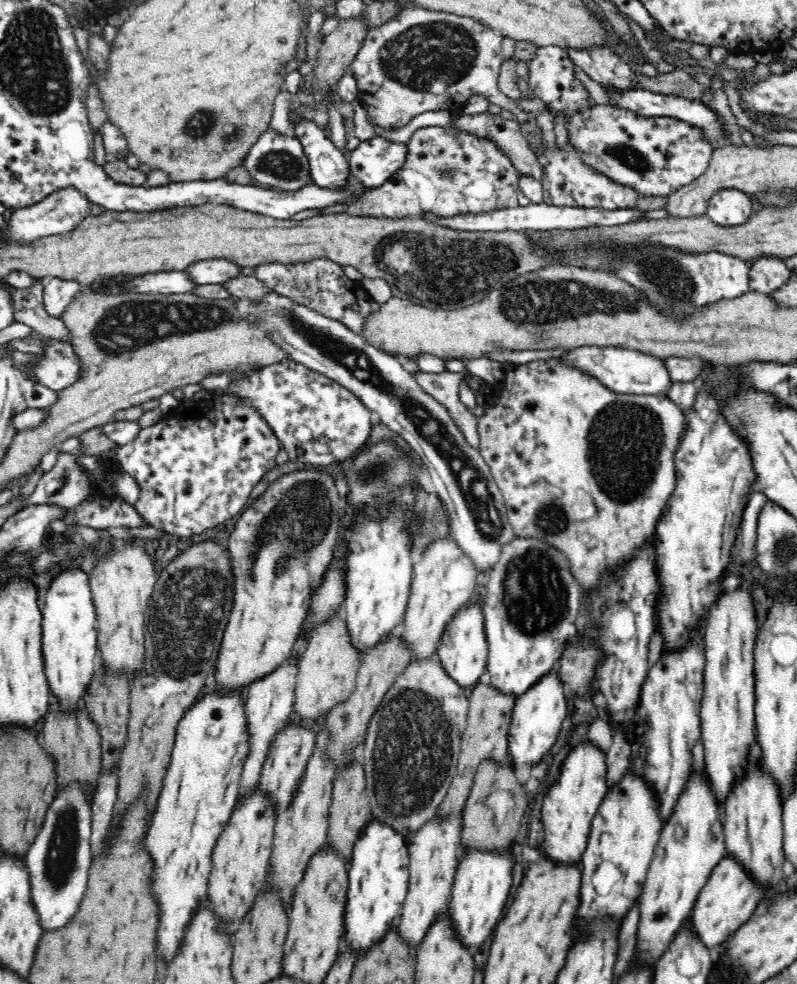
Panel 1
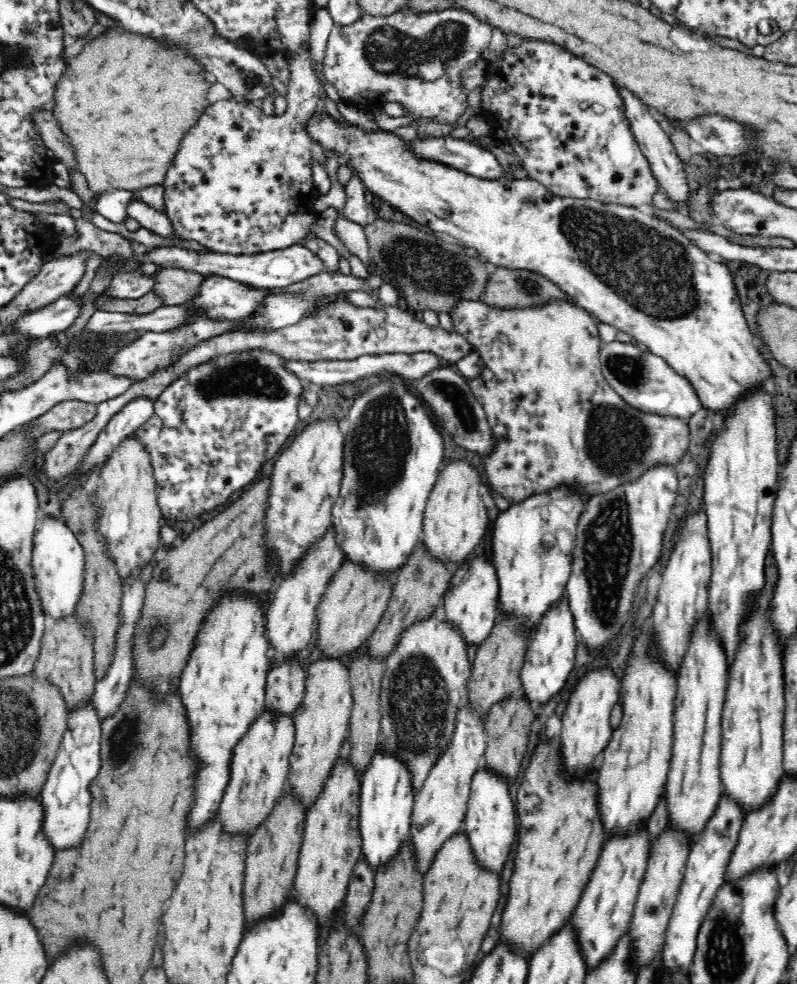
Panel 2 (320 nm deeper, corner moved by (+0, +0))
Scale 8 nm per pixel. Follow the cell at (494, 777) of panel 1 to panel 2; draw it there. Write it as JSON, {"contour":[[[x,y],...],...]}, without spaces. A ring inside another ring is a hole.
{"contour":[[[523,693],[520,696],[511,695],[504,701],[497,702],[484,716],[487,747],[485,752],[486,766],[500,777],[514,780],[520,772],[522,758],[528,750],[530,724],[534,720],[534,712],[530,707],[531,701]]]}

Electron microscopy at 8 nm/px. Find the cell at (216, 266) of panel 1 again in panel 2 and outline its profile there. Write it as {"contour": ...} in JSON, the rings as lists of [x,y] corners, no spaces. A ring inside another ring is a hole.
{"contour":[[[138,269],[120,273],[111,278],[104,295],[120,300],[142,298],[152,290],[152,284],[154,284],[152,280],[154,275],[146,276]]]}

